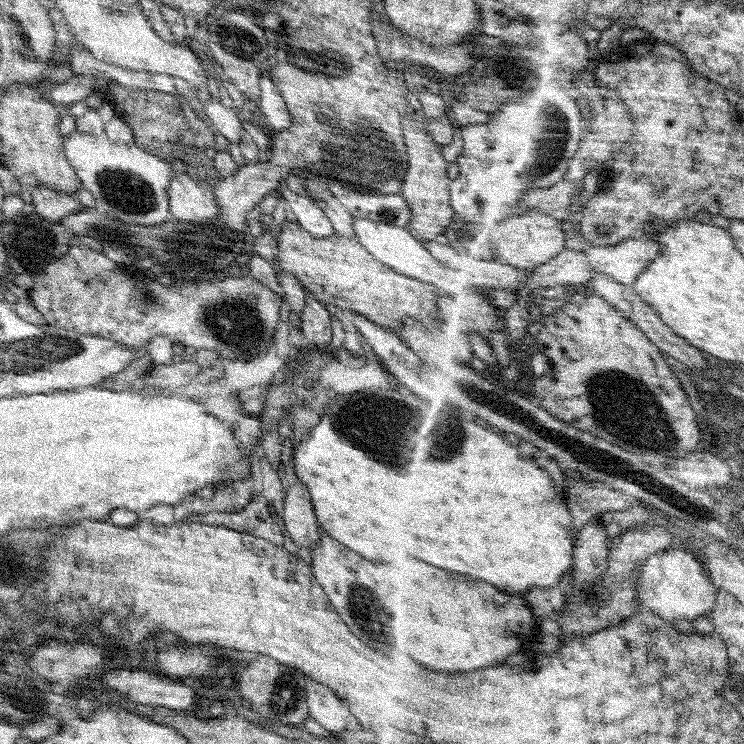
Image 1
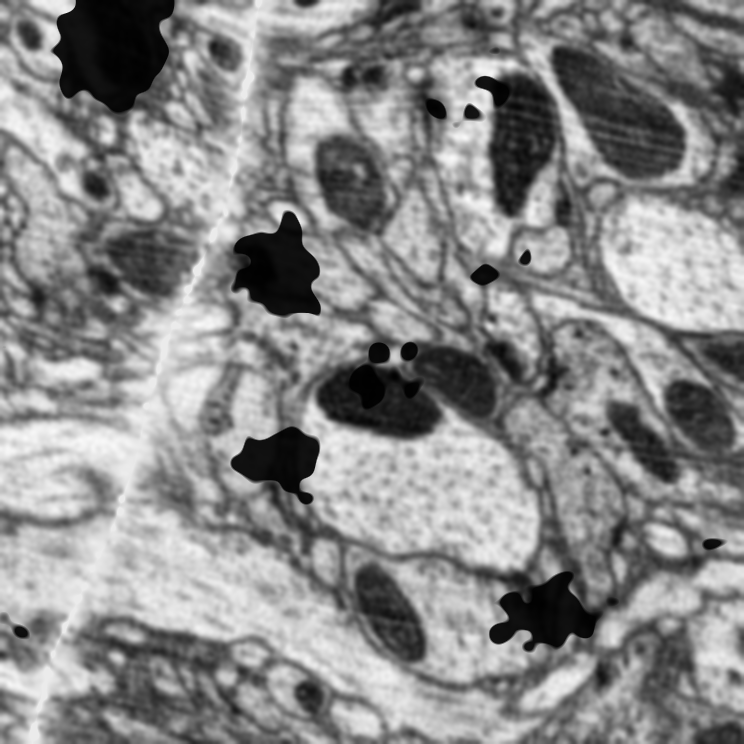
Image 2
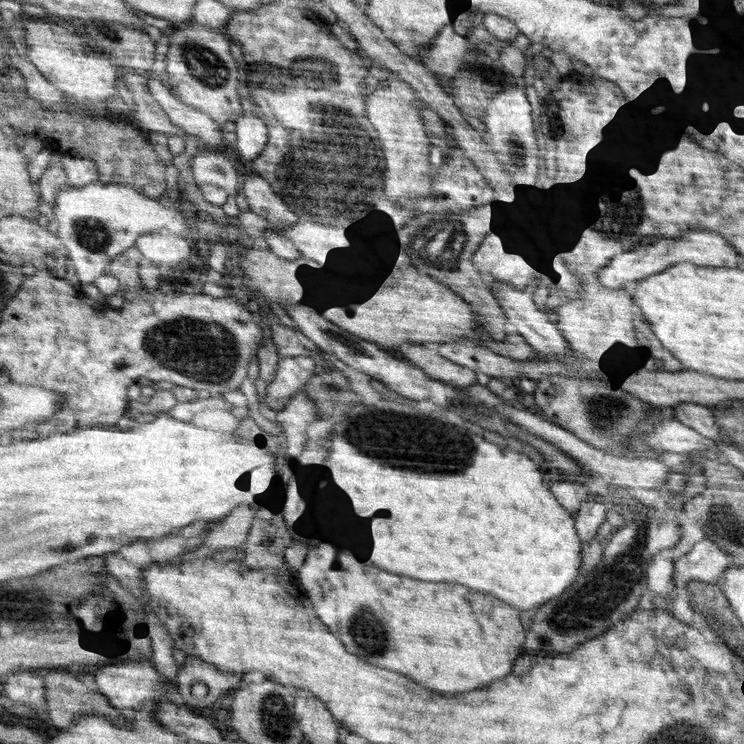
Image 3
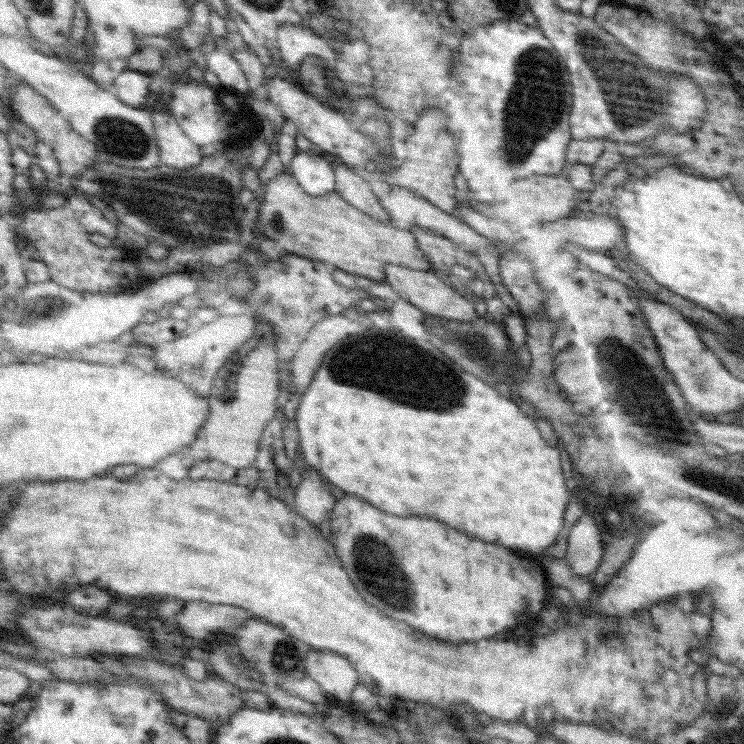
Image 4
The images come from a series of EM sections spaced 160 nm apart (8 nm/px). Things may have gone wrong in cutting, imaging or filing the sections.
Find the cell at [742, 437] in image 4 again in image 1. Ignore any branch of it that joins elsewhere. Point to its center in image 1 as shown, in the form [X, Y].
[704, 468]

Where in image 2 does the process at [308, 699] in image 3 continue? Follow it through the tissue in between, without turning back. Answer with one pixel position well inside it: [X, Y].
[357, 720]

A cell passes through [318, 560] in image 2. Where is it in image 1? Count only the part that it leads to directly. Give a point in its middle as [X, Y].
[300, 518]

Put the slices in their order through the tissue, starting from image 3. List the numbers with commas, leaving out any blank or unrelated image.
3, 1, 4, 2

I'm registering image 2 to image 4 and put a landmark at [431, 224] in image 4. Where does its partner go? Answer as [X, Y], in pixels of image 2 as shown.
[426, 265]

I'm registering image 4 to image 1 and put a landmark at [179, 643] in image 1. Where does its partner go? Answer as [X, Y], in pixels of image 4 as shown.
[175, 593]

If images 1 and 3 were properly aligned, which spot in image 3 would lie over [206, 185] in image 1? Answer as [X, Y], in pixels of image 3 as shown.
[166, 217]

